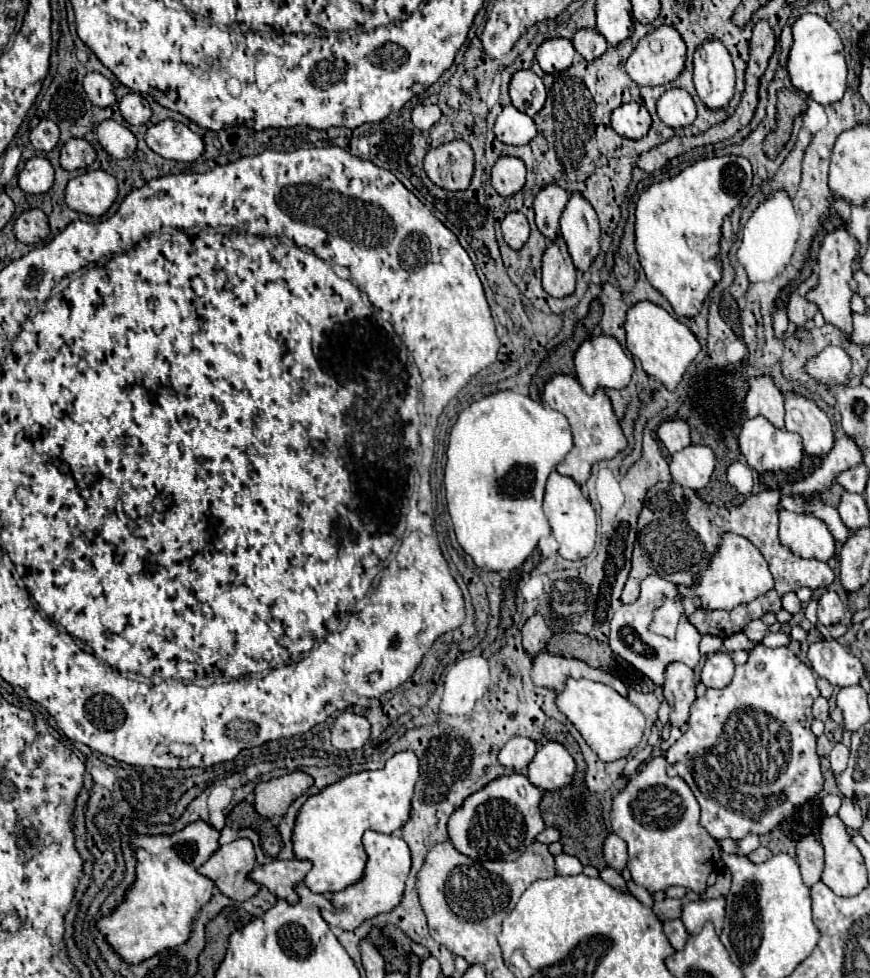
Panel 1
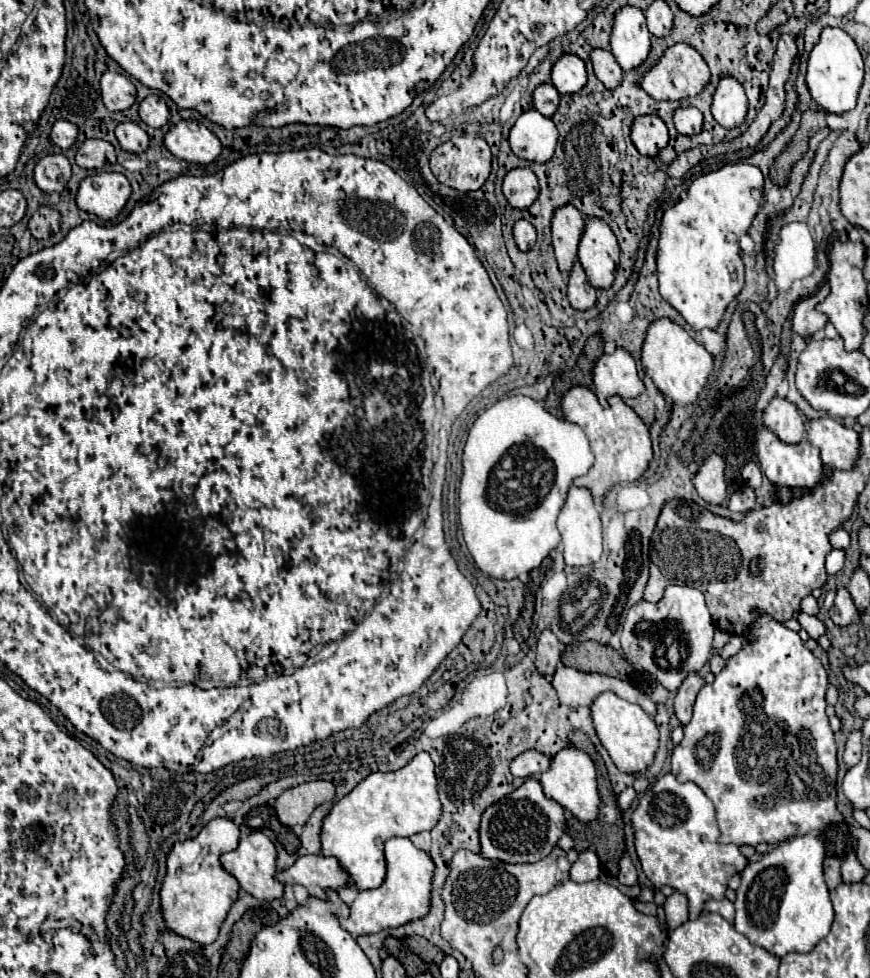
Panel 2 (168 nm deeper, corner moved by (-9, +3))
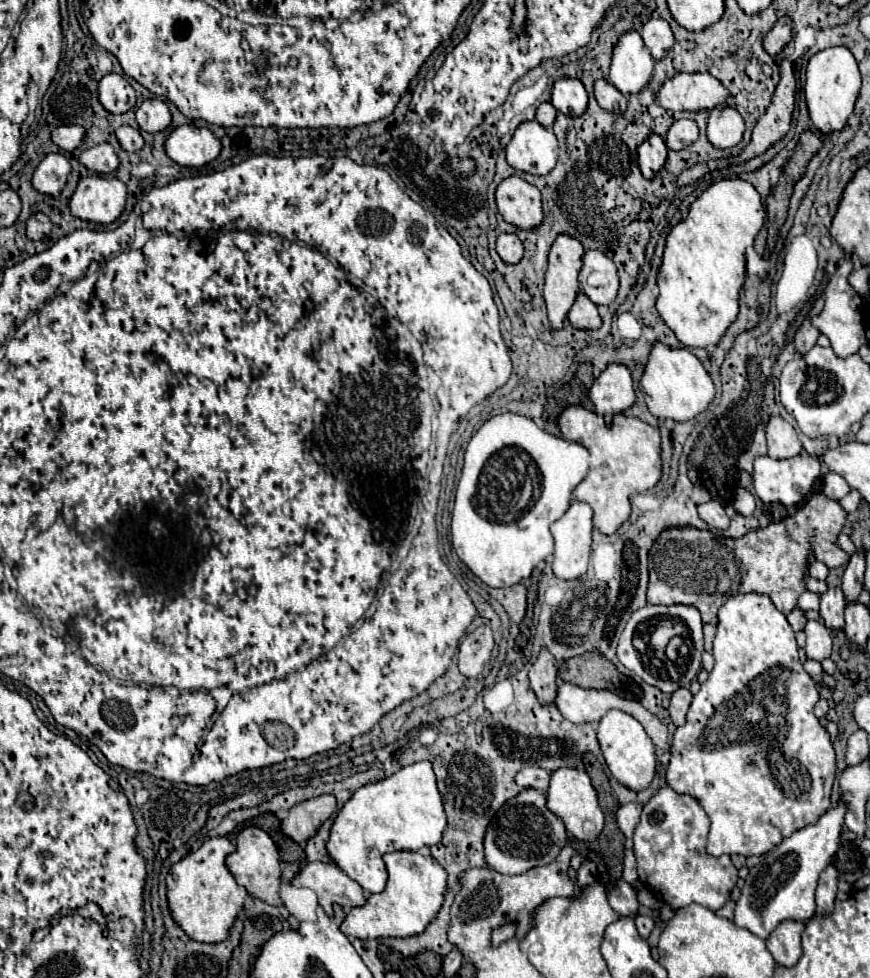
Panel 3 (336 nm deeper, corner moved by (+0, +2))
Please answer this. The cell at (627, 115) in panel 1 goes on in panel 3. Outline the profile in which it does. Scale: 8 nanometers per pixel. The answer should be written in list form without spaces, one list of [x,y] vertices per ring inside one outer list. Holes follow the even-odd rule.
[[[652,133],[648,135],[648,139],[644,139],[644,143],[640,143],[636,153],[638,153],[638,167],[642,175],[646,179],[652,179],[664,167],[668,147],[660,135]]]

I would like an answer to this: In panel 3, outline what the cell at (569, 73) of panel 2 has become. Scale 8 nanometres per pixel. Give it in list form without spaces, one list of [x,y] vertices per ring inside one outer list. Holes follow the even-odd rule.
[[[562,77],[554,81],[550,103],[564,115],[582,115],[588,105],[588,95],[580,79]]]

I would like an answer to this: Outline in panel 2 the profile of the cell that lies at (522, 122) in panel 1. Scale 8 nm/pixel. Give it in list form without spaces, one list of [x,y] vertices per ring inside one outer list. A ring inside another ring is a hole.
[[[535,108],[521,114],[509,134],[511,150],[515,152],[515,156],[541,164],[551,160],[557,146],[557,138],[559,132],[553,120],[539,114]]]

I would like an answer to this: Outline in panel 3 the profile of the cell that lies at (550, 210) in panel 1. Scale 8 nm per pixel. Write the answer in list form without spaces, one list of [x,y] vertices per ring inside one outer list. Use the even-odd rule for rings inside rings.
[[[558,235],[552,243],[546,271],[544,299],[548,305],[548,319],[554,329],[562,327],[568,309],[578,293],[578,271],[582,267],[584,247],[570,235]]]

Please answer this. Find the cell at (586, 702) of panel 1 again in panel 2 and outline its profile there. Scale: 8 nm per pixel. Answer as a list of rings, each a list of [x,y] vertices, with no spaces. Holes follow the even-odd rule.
[[[605,692],[597,698],[597,702],[593,702],[591,716],[593,716],[595,730],[597,730],[601,744],[605,746],[605,750],[609,752],[609,756],[613,758],[615,766],[621,772],[643,774],[653,764],[657,748],[659,748],[657,724],[637,704],[617,698],[617,694],[613,694],[613,692]]]

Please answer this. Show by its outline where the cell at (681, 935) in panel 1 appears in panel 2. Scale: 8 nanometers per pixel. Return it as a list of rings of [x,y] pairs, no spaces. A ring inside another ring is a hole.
[[[673,774],[661,776],[641,798],[631,814],[635,848],[649,882],[675,888],[689,900],[689,919],[701,914],[707,900],[723,900],[731,876],[741,874],[747,858],[733,844],[719,844],[715,806],[693,782],[679,782]]]

